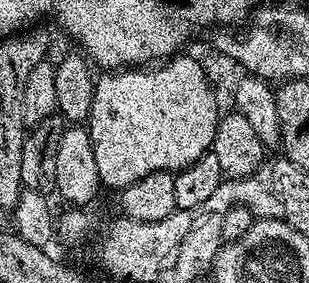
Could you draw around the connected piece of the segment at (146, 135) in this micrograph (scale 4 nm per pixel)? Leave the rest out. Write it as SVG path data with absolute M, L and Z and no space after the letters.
M175 56L165 63L169 70L164 70L161 64L157 64L152 68L122 69L125 78L114 78L111 72L105 72L96 79L101 90L93 88L97 102L91 100L87 129L91 148L97 146L95 165L101 166L99 180L102 187L109 189L110 186L114 192L120 192L135 184L135 180L143 180L143 176L164 170L186 170L212 151L219 111L217 112L217 94L209 87L209 78L205 75L204 68L196 57L190 62L183 62L179 56Z

